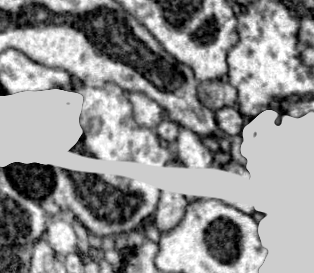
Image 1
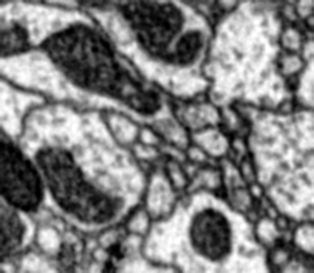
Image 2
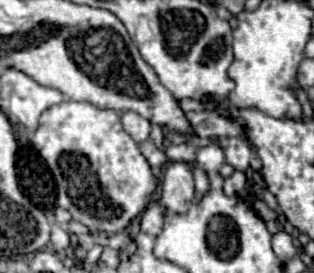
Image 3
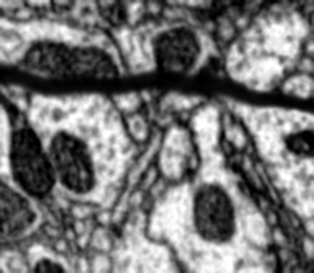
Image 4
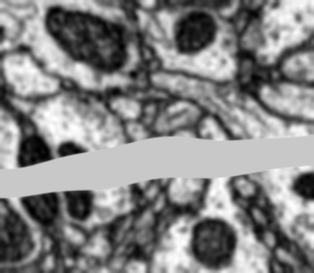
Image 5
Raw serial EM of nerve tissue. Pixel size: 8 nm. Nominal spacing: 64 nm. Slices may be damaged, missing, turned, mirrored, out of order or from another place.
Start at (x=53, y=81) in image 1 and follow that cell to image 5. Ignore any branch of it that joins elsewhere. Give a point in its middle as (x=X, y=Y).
(x=23, y=75)

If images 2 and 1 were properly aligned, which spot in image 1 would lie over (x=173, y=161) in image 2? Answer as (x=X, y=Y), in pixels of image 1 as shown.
(x=190, y=140)

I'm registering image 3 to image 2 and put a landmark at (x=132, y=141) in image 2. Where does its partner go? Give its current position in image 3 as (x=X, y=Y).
(x=150, y=145)

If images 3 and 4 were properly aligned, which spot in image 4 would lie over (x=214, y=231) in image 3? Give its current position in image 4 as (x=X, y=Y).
(x=209, y=212)

